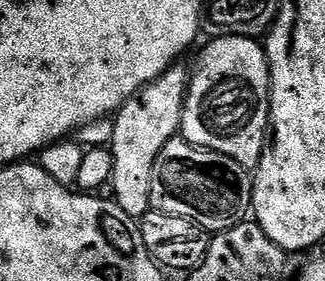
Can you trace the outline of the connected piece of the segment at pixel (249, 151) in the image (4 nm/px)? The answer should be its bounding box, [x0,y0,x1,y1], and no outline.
[181,37,270,171]

